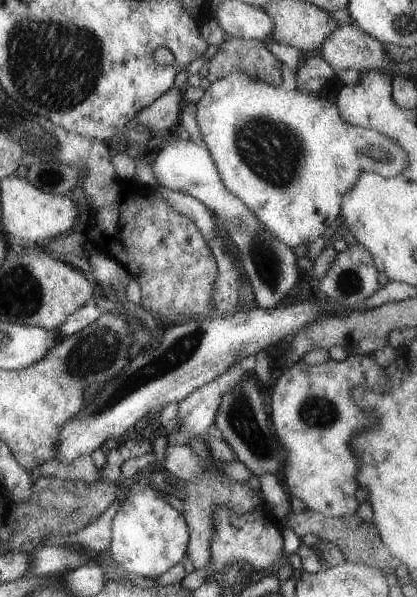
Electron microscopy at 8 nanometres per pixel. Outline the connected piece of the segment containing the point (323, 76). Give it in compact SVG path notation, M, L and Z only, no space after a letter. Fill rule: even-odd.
M318 52L315 56L310 56L295 72L299 90L317 93L317 90L332 82L333 79L328 77L328 72L334 74L335 70Z

